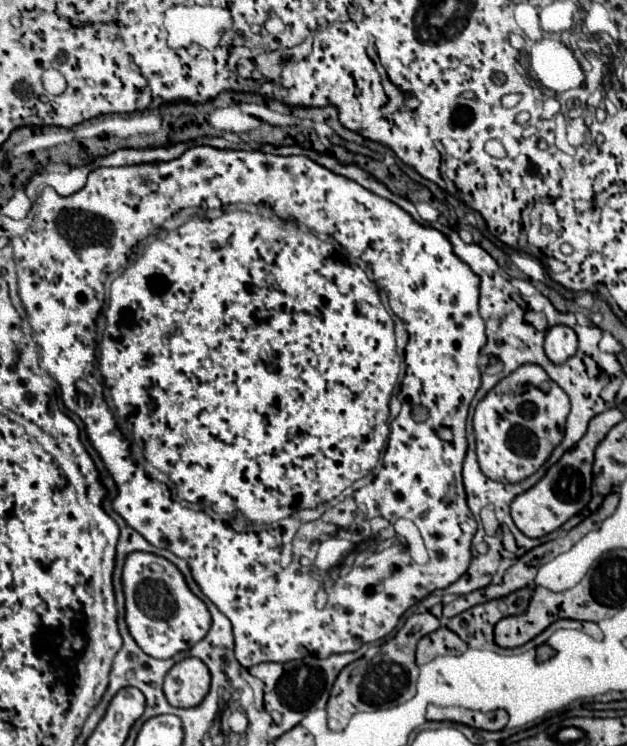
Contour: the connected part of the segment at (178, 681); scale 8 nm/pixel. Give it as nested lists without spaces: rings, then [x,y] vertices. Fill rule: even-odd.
[[[193,656],[179,660],[165,676],[163,692],[171,706],[193,708],[207,696],[211,676],[207,666]]]

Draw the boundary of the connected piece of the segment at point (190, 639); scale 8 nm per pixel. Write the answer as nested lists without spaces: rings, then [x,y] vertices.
[[[131,552],[123,564],[123,592],[127,628],[139,648],[153,658],[171,658],[177,652],[189,650],[211,628],[207,606],[187,588],[177,566],[161,556]]]

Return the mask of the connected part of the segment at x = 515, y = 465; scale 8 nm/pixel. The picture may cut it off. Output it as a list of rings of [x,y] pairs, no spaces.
[[[523,364],[517,370],[513,370],[501,382],[497,382],[495,388],[491,388],[475,408],[473,428],[477,442],[477,458],[479,458],[479,466],[483,468],[483,474],[491,480],[513,484],[537,472],[539,466],[549,458],[553,448],[559,446],[559,442],[563,440],[567,414],[569,414],[569,396],[547,376],[547,372],[541,366]]]

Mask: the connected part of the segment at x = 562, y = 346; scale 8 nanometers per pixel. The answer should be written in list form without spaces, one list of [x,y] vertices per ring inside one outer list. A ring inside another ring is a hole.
[[[557,324],[547,328],[545,334],[545,354],[551,362],[561,364],[577,352],[577,336],[569,326]]]

